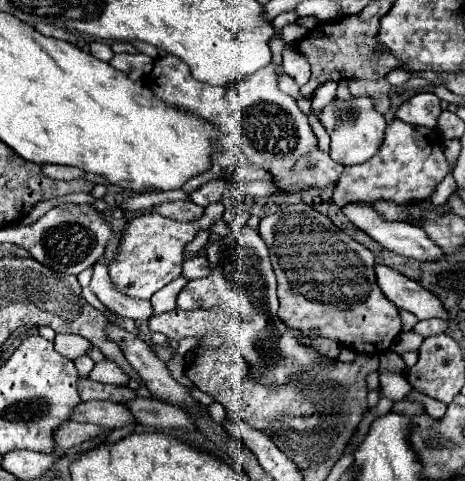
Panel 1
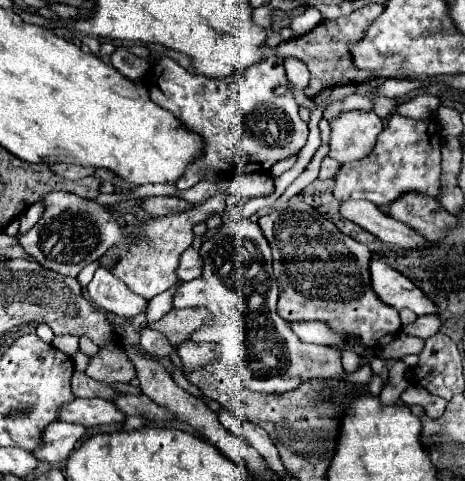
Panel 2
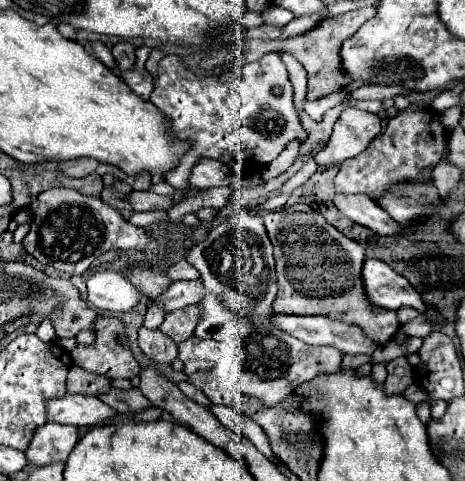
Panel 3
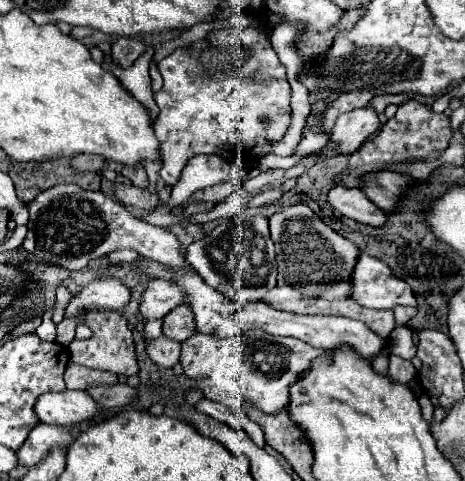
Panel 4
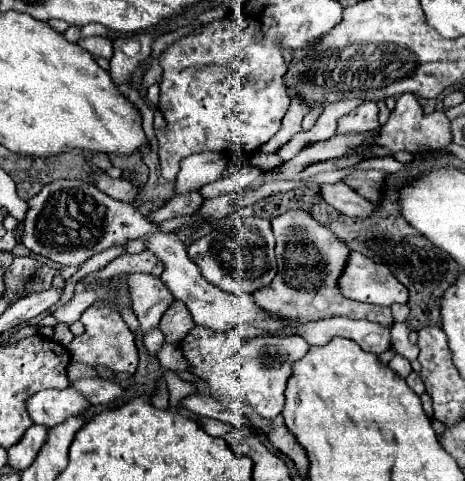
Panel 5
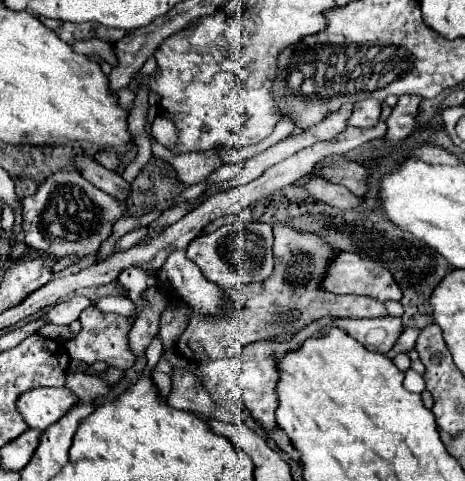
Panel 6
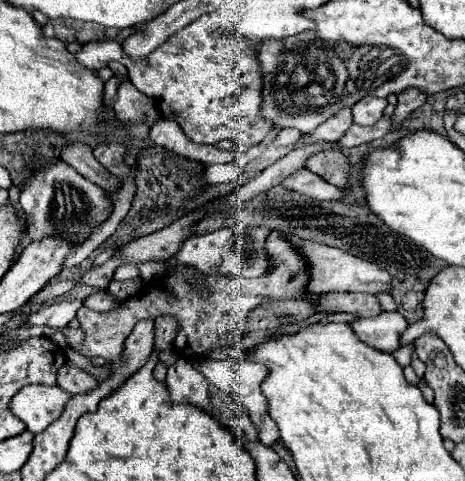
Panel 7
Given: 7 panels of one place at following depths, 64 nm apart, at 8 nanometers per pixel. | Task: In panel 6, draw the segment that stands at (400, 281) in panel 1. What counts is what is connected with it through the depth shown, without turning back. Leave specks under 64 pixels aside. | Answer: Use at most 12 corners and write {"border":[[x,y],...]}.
{"border":[[354,252],[330,260],[320,288],[400,300],[386,268]]}

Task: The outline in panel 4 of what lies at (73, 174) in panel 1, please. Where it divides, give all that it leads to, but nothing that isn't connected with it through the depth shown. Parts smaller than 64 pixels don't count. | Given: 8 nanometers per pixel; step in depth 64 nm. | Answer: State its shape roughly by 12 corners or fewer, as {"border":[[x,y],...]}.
{"border":[[78,154],[72,166],[80,172],[98,172],[104,166],[102,156]]}

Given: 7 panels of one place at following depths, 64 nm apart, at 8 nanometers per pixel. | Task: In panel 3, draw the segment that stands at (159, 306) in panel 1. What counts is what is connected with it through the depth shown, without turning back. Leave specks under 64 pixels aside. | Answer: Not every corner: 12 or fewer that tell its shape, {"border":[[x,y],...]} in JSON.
{"border":[[152,302],[148,306],[144,326],[158,330],[164,320],[164,310]]}

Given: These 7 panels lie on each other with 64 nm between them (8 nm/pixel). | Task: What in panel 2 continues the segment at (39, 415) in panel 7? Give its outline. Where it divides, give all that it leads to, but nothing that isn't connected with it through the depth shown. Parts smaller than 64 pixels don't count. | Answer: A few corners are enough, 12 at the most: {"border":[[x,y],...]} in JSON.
{"border":[[74,398],[58,420],[80,426],[122,422],[126,416],[102,398]]}

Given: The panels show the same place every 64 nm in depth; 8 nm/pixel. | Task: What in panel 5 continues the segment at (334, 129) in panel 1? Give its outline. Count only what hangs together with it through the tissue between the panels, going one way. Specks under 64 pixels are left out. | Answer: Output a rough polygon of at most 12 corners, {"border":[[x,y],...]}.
{"border":[[362,102],[340,118],[338,132],[378,128],[376,102]]}

